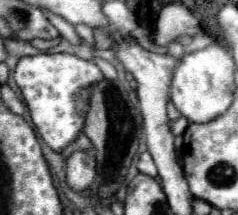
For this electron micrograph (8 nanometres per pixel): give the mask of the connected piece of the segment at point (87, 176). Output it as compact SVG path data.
M76 151L66 159L66 183L74 191L84 191L90 187L96 175L96 159L92 153Z

